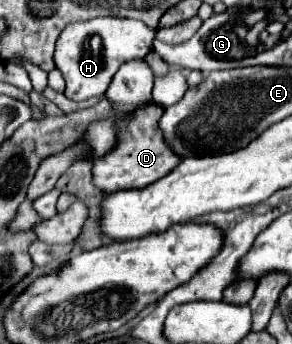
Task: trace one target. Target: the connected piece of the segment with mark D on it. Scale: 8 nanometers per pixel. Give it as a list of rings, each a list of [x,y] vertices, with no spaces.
[[[149,103],[149,105],[143,105],[141,109],[137,109],[135,113],[131,113],[129,117],[123,117],[129,121],[117,123],[119,139],[115,143],[115,149],[105,153],[103,159],[95,161],[95,167],[93,167],[97,187],[101,187],[109,193],[123,191],[123,189],[143,189],[143,187],[159,181],[167,173],[171,173],[181,163],[181,157],[177,153],[173,153],[173,149],[169,147],[169,143],[163,137],[163,131],[159,129],[161,115],[163,115],[163,107],[157,103]]]

